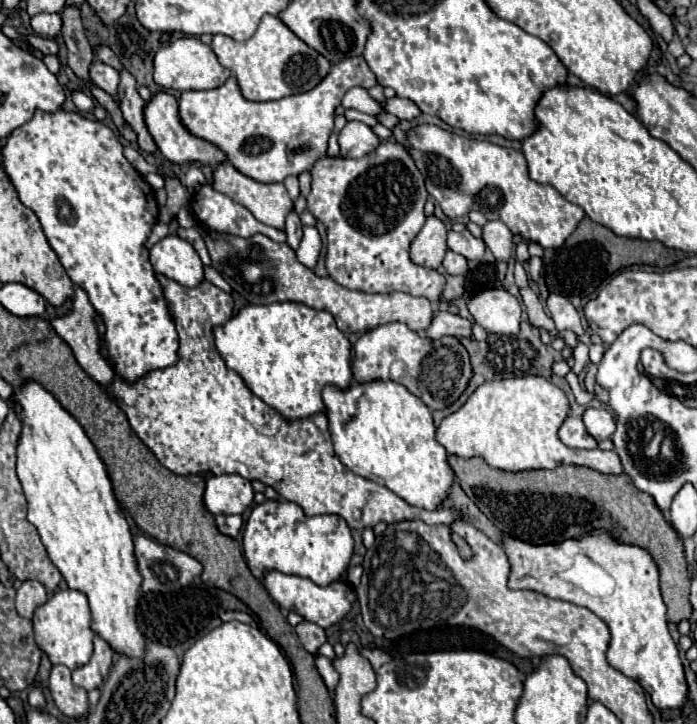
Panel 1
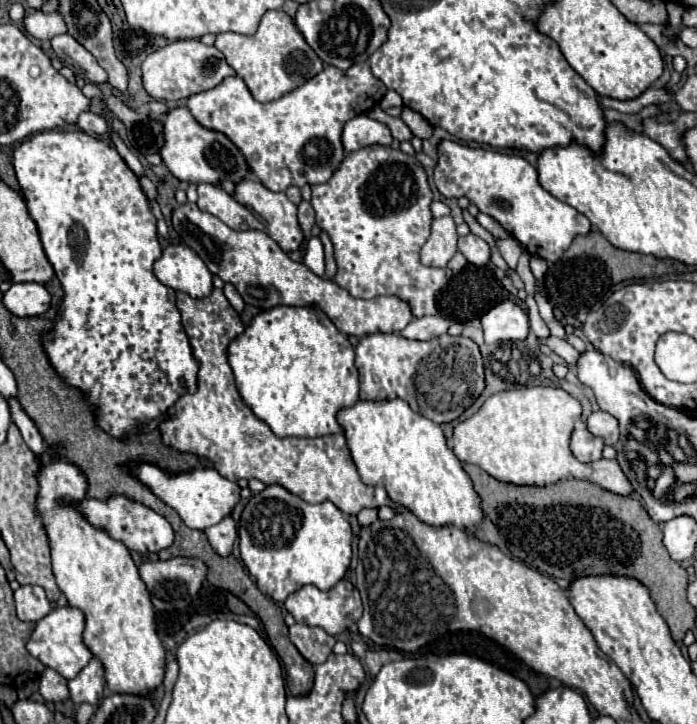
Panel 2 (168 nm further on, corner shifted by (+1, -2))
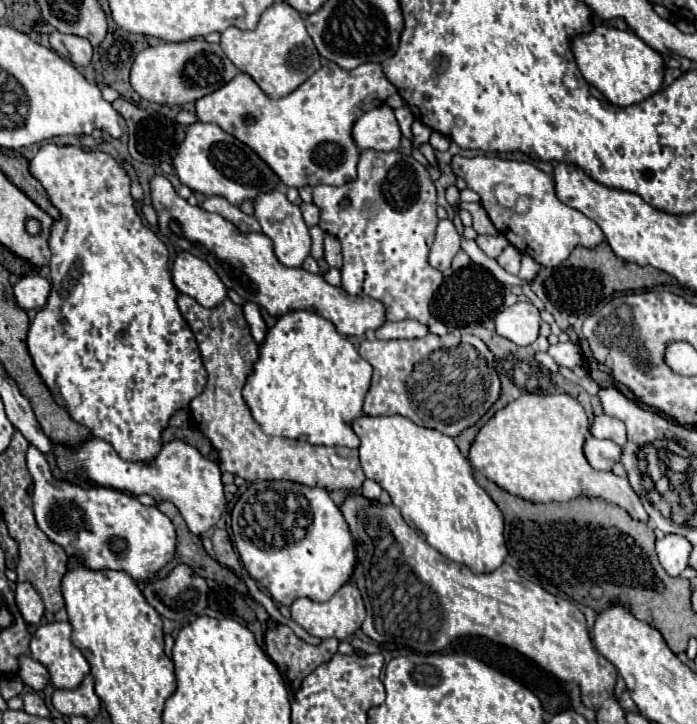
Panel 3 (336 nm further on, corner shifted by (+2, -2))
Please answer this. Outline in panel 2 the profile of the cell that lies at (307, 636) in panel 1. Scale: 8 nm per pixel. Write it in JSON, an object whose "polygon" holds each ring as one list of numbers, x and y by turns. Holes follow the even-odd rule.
{"polygon":[[294,624,290,628,290,640,298,648,298,652,310,662,310,664,322,664,332,654,334,638,326,634,322,628,310,628,306,624]]}

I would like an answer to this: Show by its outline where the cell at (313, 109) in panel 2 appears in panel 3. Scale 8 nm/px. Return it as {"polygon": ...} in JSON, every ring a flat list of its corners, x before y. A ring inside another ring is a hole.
{"polygon":[[335,62,321,66,311,78,307,78,297,90,283,98,269,98,261,92,261,88,253,82,251,76,239,72,231,82,207,94,195,102,195,114,199,122,211,122,233,134,237,140,247,144,277,176,287,188,303,188,303,186,319,186,331,184,341,186,355,178,355,166,359,158,359,148,351,138,351,128,357,118,365,112,385,104,385,100,395,92,395,86,381,74,381,66,367,62,357,66,355,70,343,70]]}

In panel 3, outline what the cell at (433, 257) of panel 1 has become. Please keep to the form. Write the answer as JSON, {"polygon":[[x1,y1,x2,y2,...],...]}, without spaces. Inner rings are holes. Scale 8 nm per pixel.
{"polygon":[[449,218,441,220,437,226,435,242,429,252,429,264,437,270,447,270,451,266,453,256,461,250,459,244,461,244,461,238,459,238,453,222]]}

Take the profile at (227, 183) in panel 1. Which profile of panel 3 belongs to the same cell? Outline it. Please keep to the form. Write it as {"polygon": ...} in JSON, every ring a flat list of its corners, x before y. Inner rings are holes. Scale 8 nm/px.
{"polygon":[[271,190,255,198,255,218,259,220,263,232,273,240,275,256,279,258,279,262,285,266,301,266,301,262,309,256,311,238,309,238,309,228,301,218,299,206,291,204,281,190]]}

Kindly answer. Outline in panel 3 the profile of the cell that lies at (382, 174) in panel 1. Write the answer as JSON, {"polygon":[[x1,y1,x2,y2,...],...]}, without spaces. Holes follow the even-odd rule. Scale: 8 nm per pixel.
{"polygon":[[363,150,357,164,357,178,343,186,315,186,313,188,313,204,321,210,319,228,327,234,333,234,341,242,341,288,351,296,371,296,381,300,387,306,389,320,419,320,425,322,431,318,429,302,433,292,441,286,443,276,439,270,433,270,427,262,429,248,435,238,437,228,437,192,431,176,425,166,415,158,399,154,399,152,375,152],[375,158,383,158,383,166,375,166]]}

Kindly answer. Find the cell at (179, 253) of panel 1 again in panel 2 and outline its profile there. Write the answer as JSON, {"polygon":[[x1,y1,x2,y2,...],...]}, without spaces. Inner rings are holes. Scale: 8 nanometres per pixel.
{"polygon":[[168,246,154,264,156,278,174,290,186,292,190,298,206,298,214,284,212,272,188,246]]}

